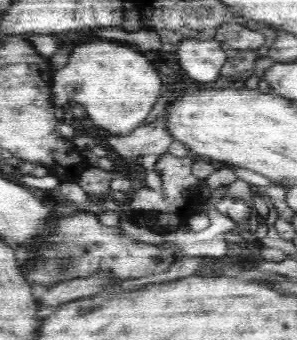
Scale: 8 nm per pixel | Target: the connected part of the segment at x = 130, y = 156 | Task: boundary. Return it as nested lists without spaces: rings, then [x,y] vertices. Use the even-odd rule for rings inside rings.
[[[147,124],[122,134],[110,134],[104,146],[123,159],[134,161],[147,155],[165,154],[171,141],[164,127]]]

